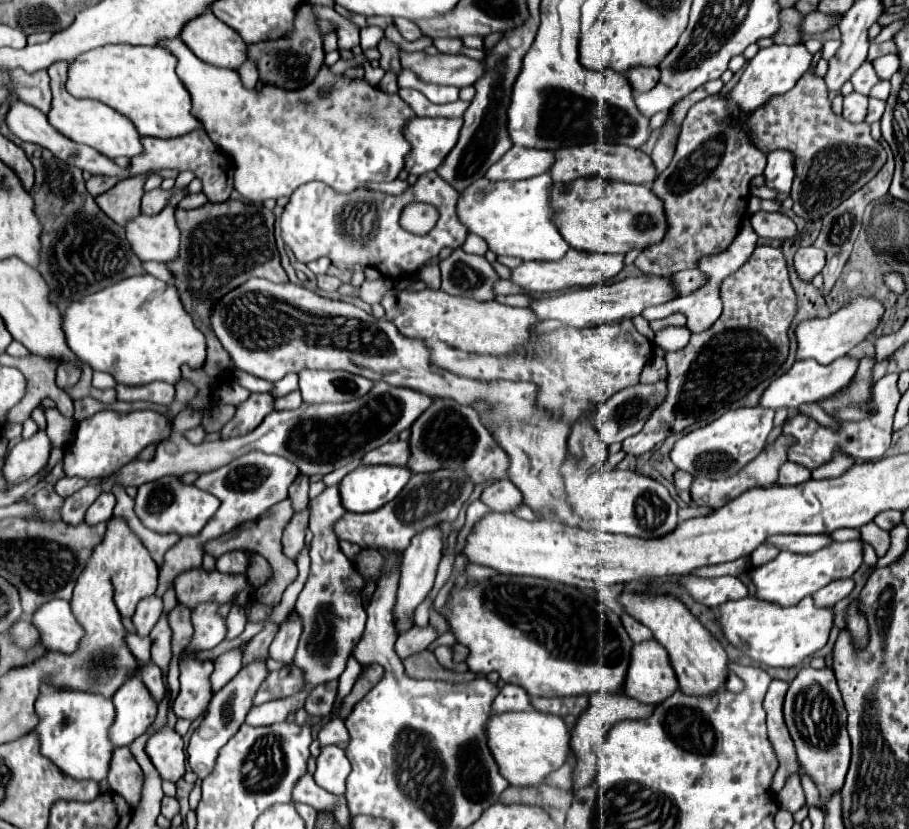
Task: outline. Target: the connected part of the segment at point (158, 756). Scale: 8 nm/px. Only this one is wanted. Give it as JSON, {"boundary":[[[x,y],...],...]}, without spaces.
{"boundary":[[[163,727],[147,741],[147,753],[163,781],[177,783],[185,775],[185,751],[183,739],[175,729]]]}

